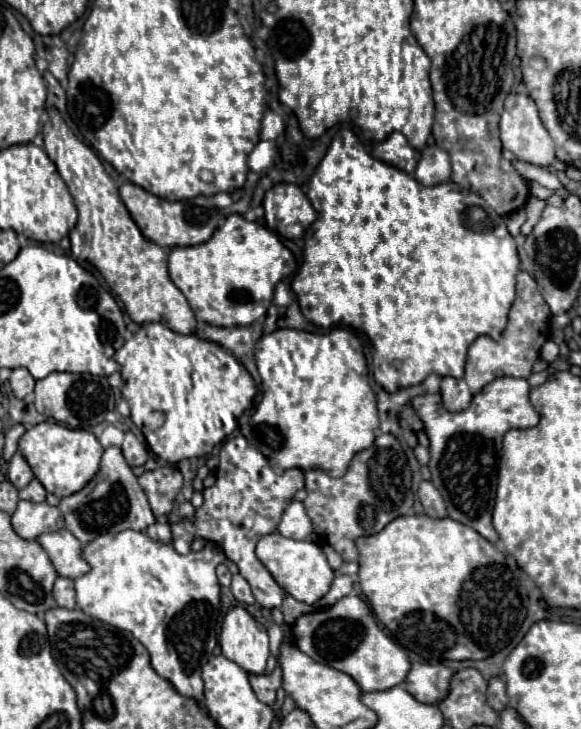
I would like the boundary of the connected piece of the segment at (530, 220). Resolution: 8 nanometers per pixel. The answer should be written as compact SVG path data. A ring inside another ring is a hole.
M531 194L531 198L527 200L527 204L523 206L523 210L525 210L525 214L527 214L527 222L521 226L521 234L529 234L531 230L533 230L533 226L539 222L539 218L541 218L541 212L543 212L543 208L549 204L551 200L549 198L537 198L537 196L533 196Z

